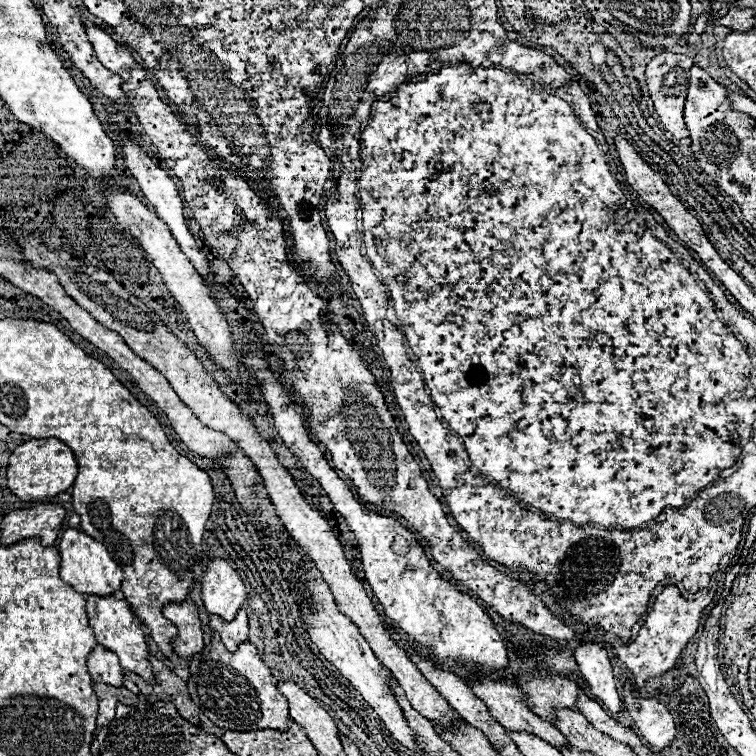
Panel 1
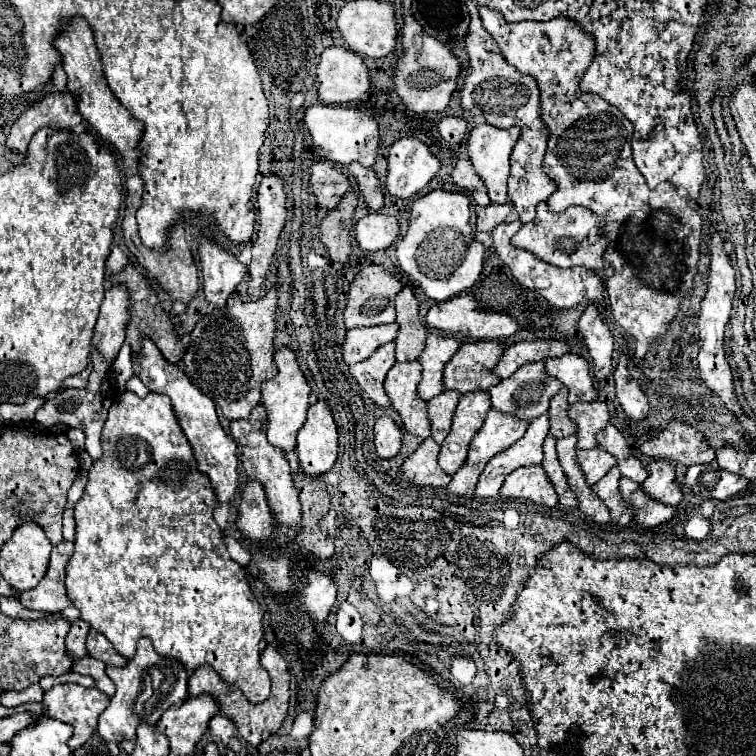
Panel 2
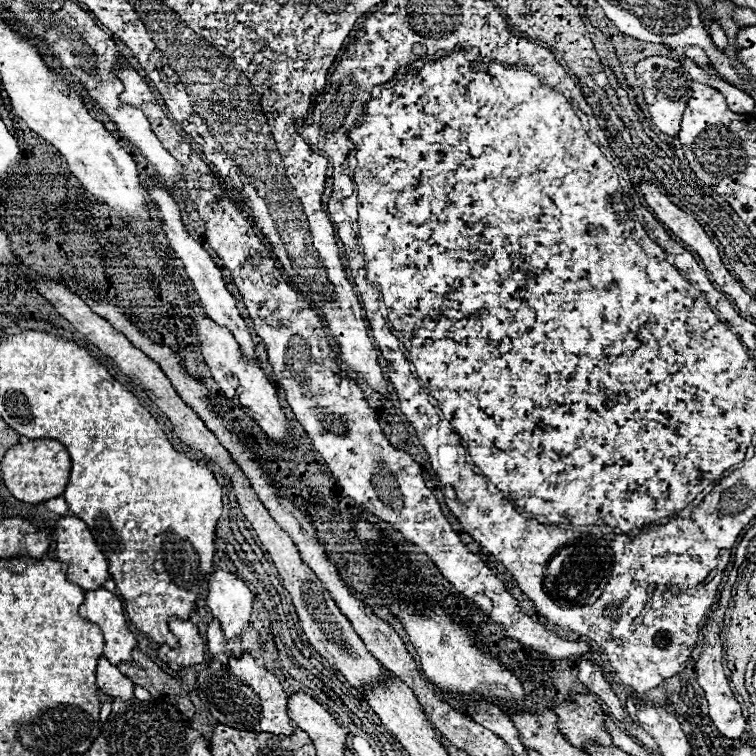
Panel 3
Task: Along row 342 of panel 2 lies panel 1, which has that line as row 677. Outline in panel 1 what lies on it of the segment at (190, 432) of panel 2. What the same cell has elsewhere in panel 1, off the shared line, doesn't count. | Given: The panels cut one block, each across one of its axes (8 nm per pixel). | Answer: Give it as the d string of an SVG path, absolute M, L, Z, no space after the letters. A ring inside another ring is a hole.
M88 596L86 612L88 612L88 620L90 620L90 626L94 628L98 644L102 644L104 648L110 648L112 652L116 652L124 670L142 676L148 684L154 684L154 672L152 672L152 666L148 662L150 648L146 644L146 636L140 630L142 622L130 610L128 602L126 600L116 600L114 596L108 596L108 598Z

